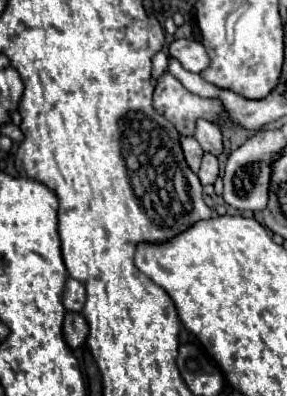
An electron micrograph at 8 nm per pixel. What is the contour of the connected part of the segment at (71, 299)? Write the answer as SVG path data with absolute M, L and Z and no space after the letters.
M68 278L66 288L64 288L64 296L62 296L62 304L68 312L82 312L86 302L86 288L82 282Z

